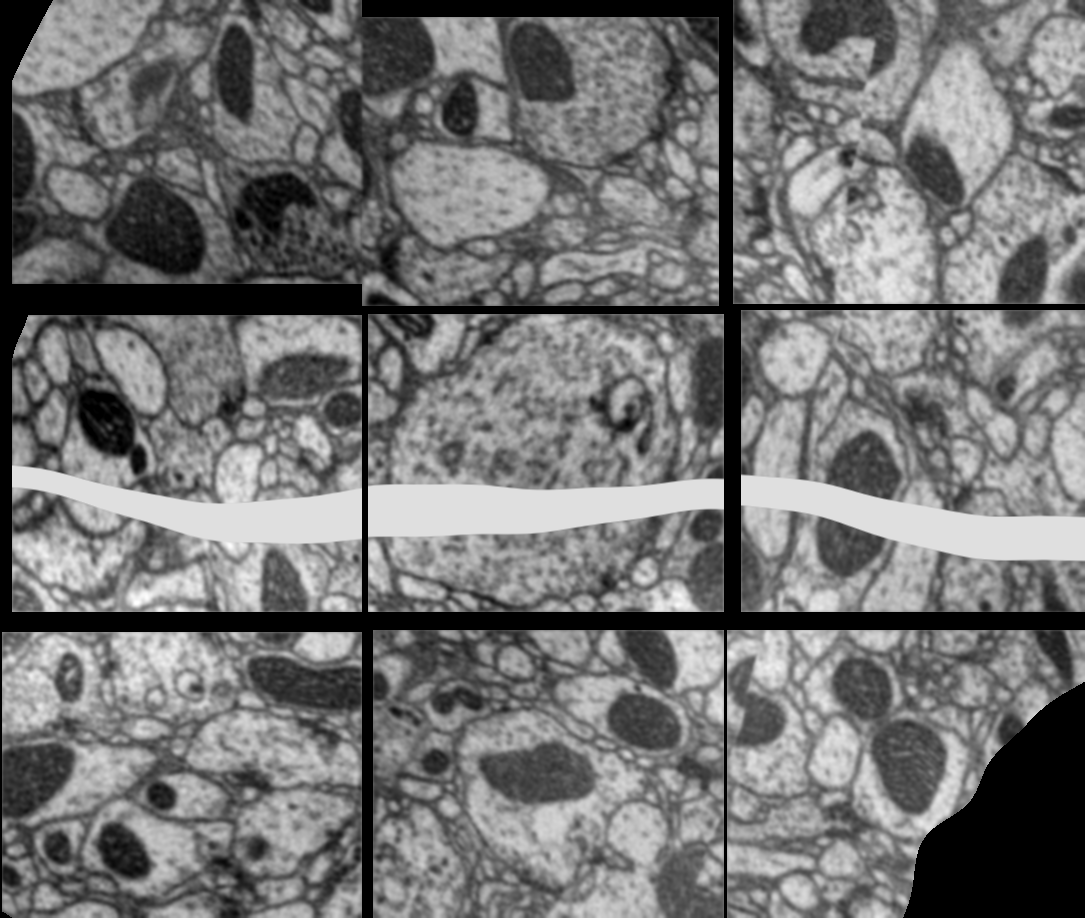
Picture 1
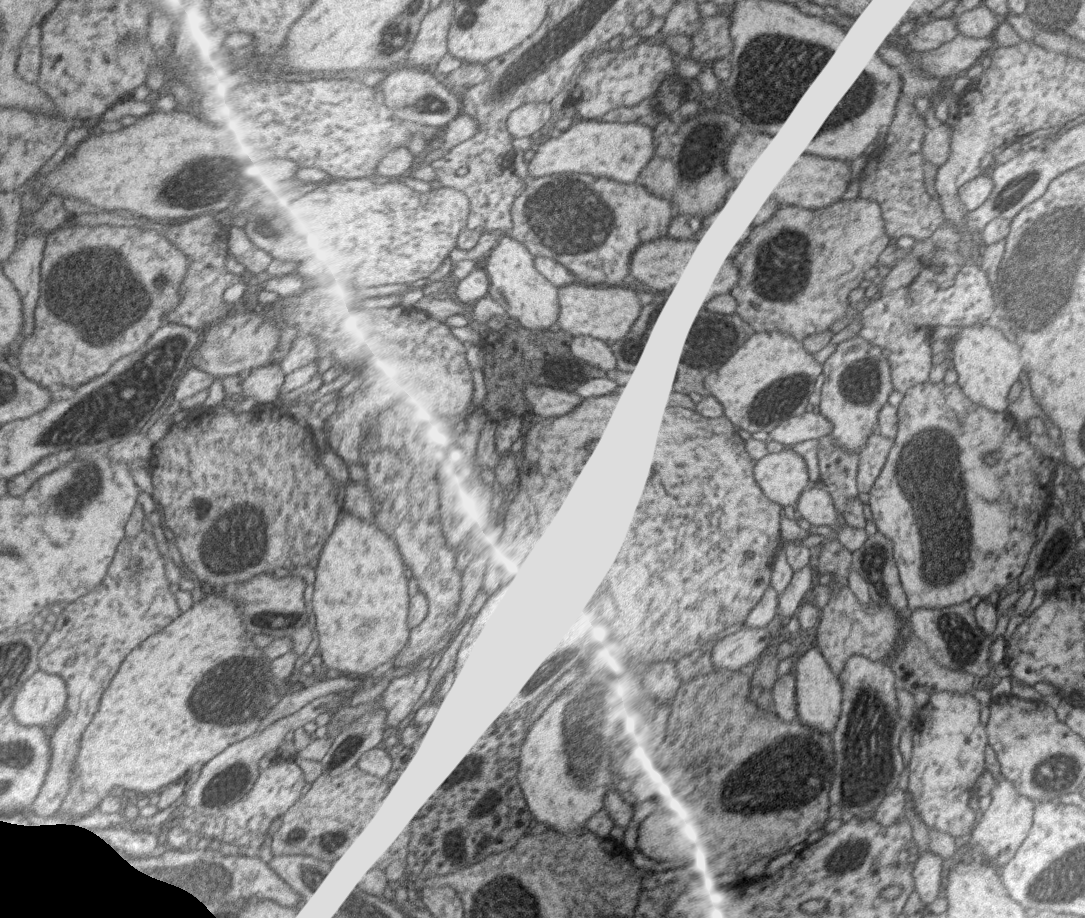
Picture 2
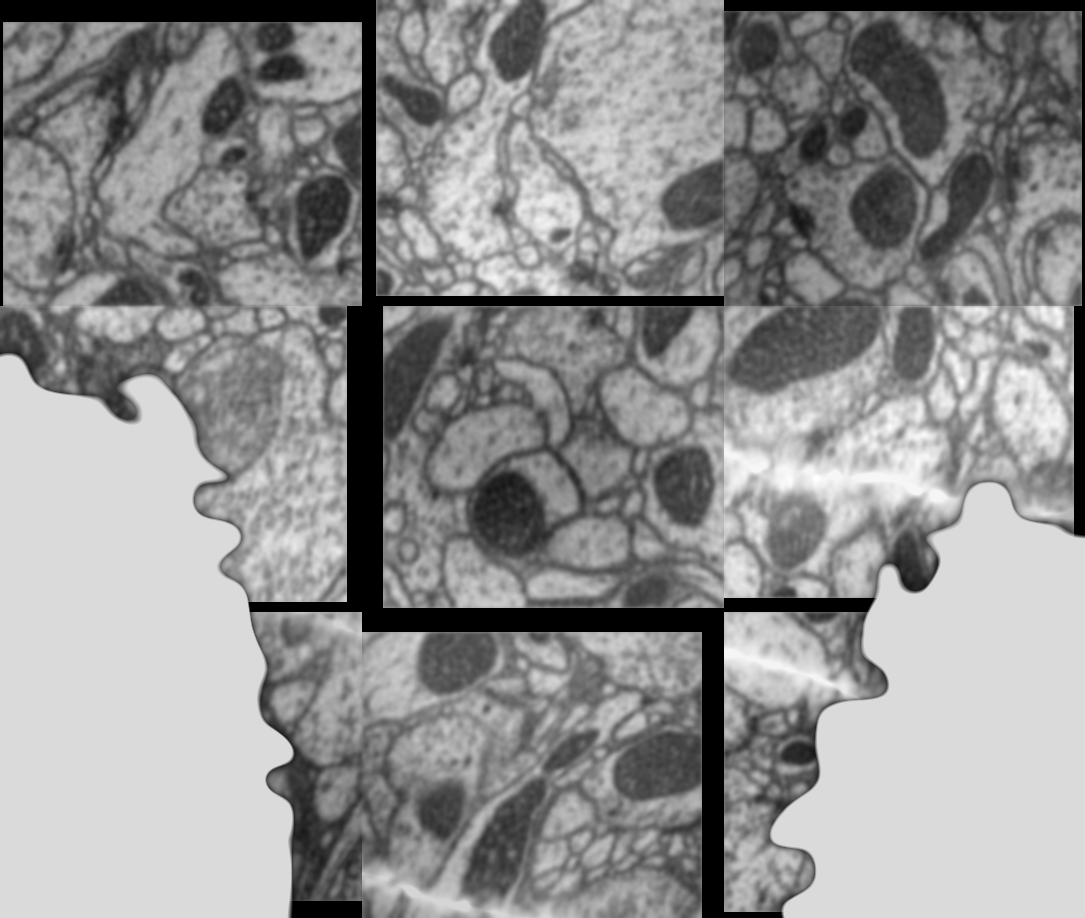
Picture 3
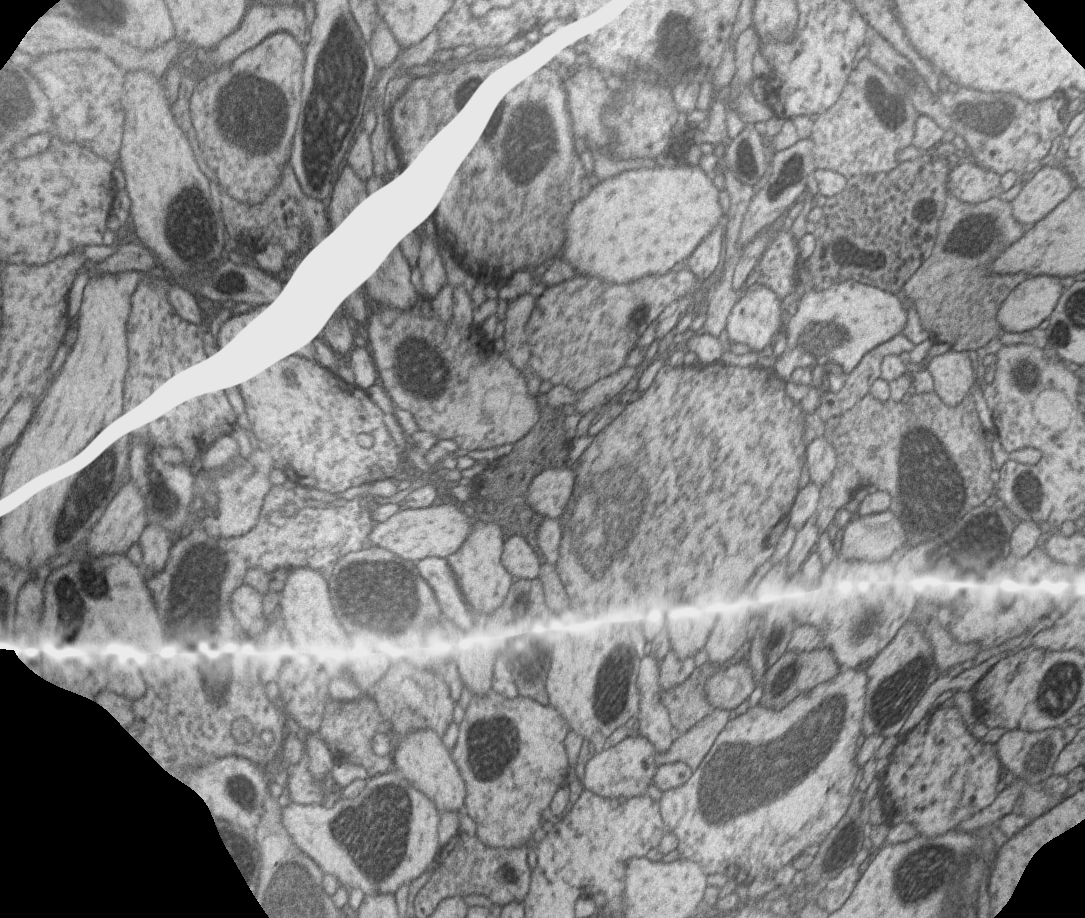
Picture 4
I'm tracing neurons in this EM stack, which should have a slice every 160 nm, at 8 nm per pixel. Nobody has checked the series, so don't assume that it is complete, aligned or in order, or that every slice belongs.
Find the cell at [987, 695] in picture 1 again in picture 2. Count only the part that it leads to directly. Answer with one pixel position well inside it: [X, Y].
[682, 19]

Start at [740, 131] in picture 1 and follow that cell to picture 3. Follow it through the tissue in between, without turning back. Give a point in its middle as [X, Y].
[570, 812]

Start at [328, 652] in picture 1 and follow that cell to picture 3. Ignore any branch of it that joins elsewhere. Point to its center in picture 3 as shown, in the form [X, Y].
[805, 277]

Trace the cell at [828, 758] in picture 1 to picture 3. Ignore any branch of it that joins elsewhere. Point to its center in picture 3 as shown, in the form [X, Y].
[636, 409]

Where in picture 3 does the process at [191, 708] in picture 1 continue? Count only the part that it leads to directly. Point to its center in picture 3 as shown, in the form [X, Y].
[812, 508]

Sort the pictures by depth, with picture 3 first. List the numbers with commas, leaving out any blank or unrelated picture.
3, 4, 2, 1

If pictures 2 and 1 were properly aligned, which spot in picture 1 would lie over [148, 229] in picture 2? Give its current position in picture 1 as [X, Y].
[892, 83]

